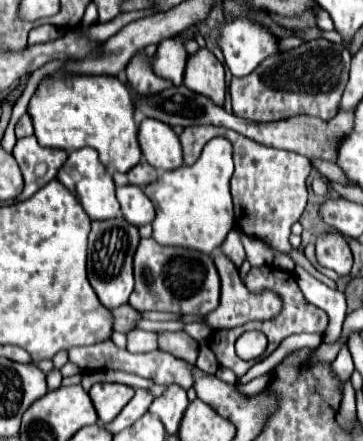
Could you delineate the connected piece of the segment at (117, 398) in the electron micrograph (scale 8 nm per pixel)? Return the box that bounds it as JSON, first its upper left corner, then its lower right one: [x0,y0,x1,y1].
[90,383,134,423]

